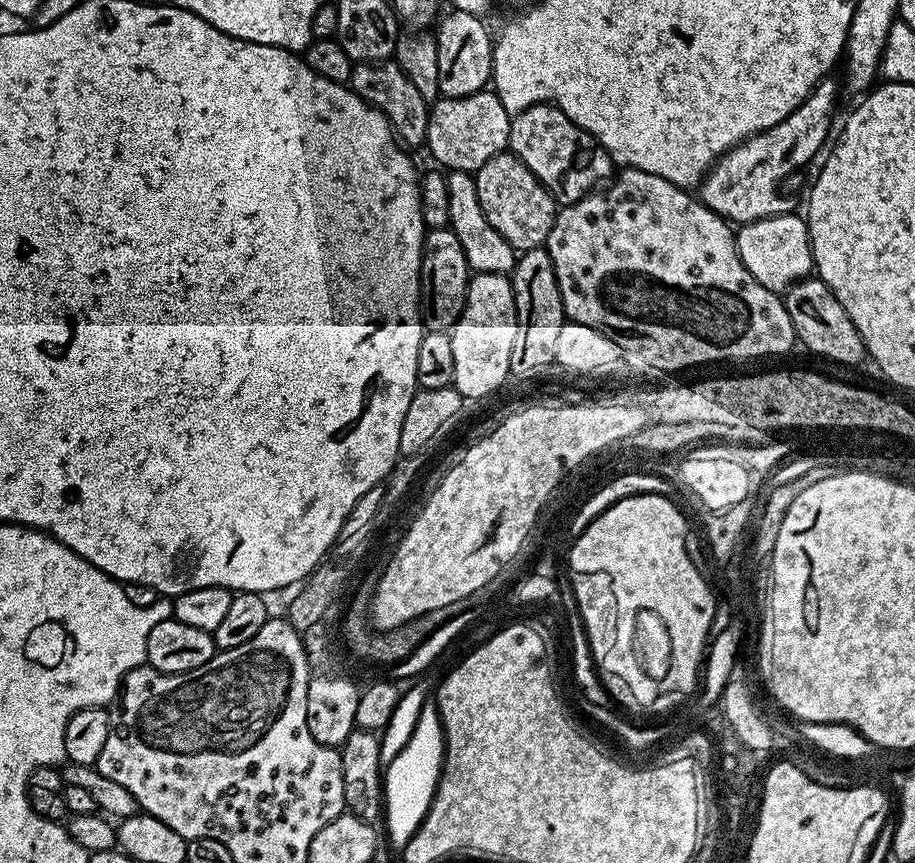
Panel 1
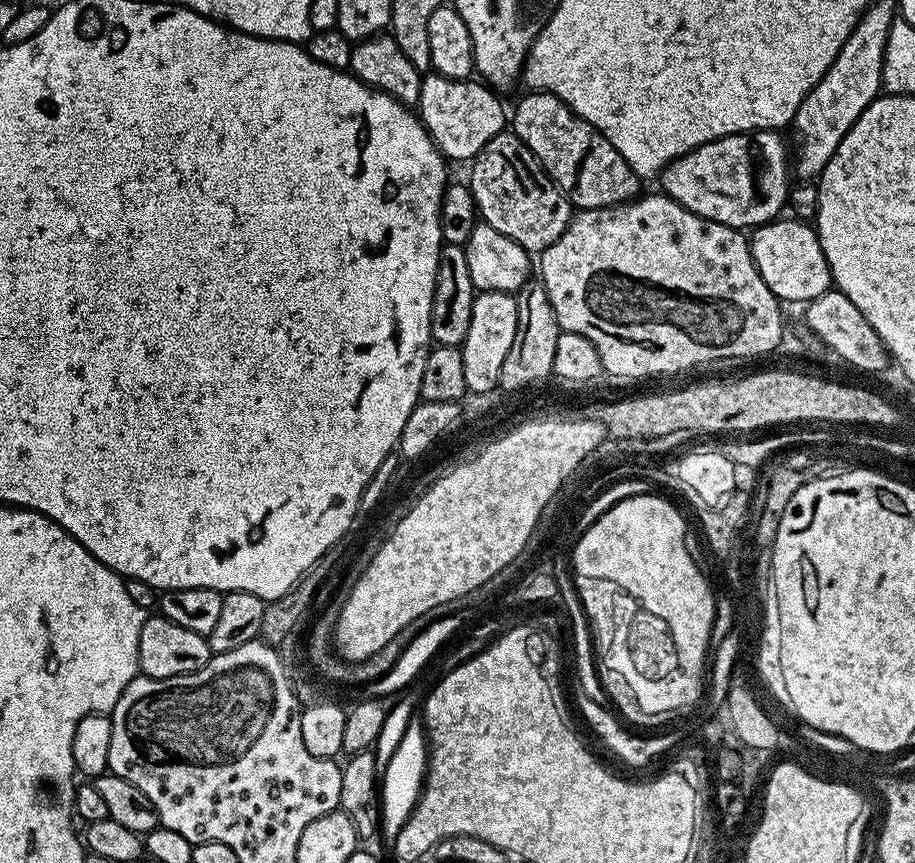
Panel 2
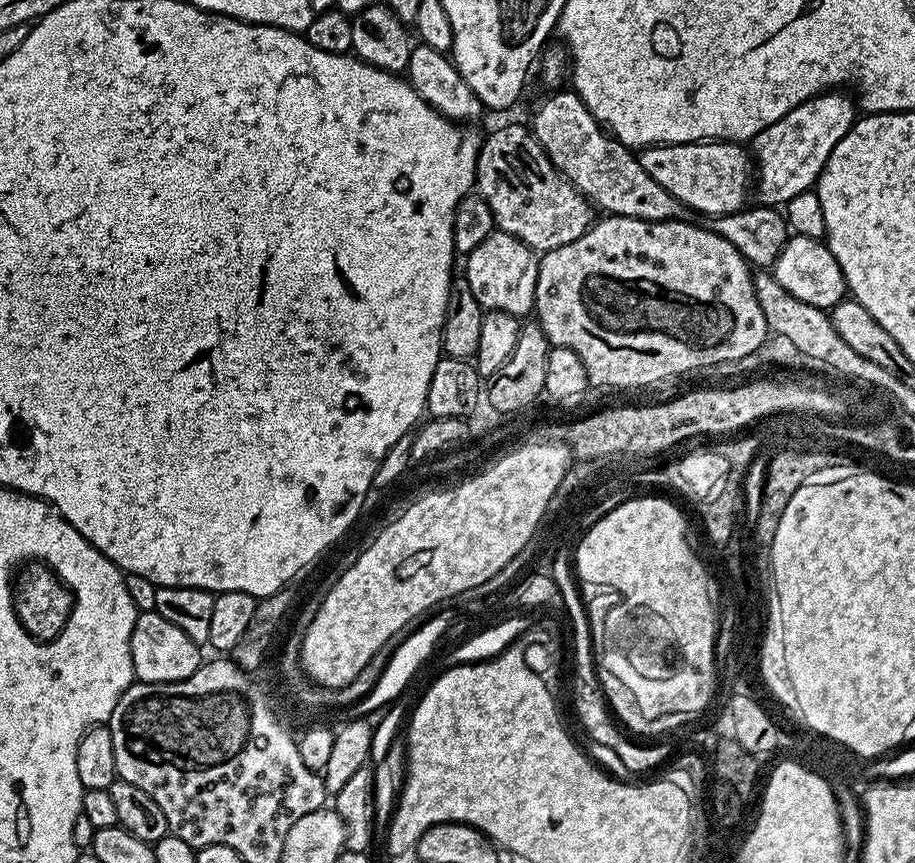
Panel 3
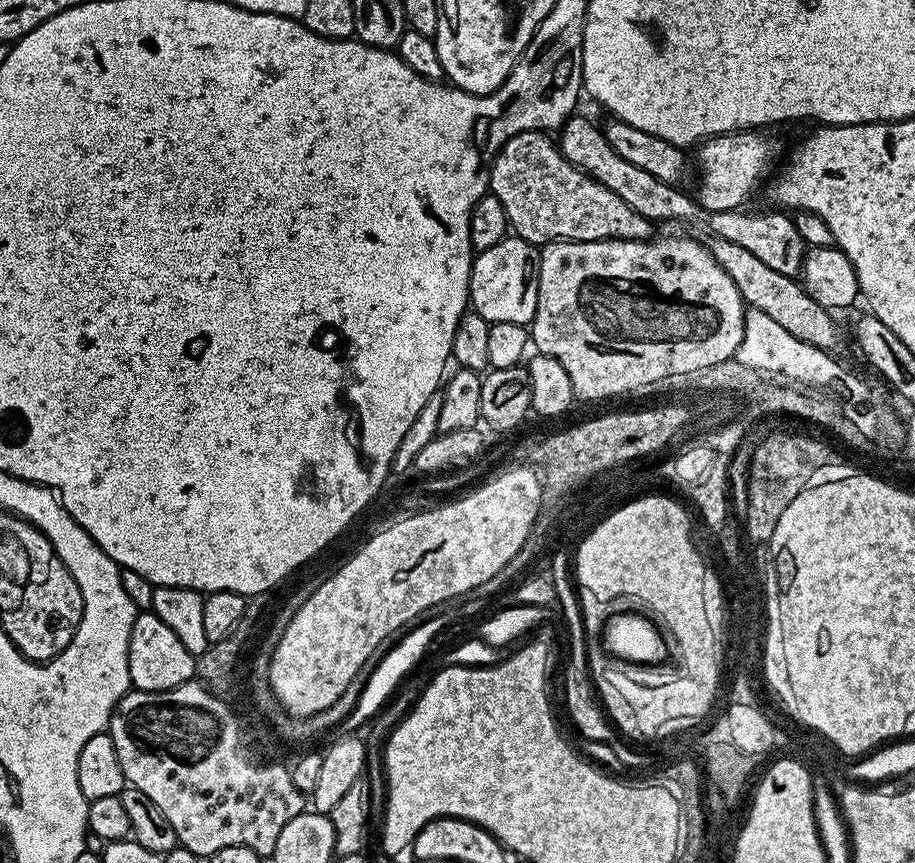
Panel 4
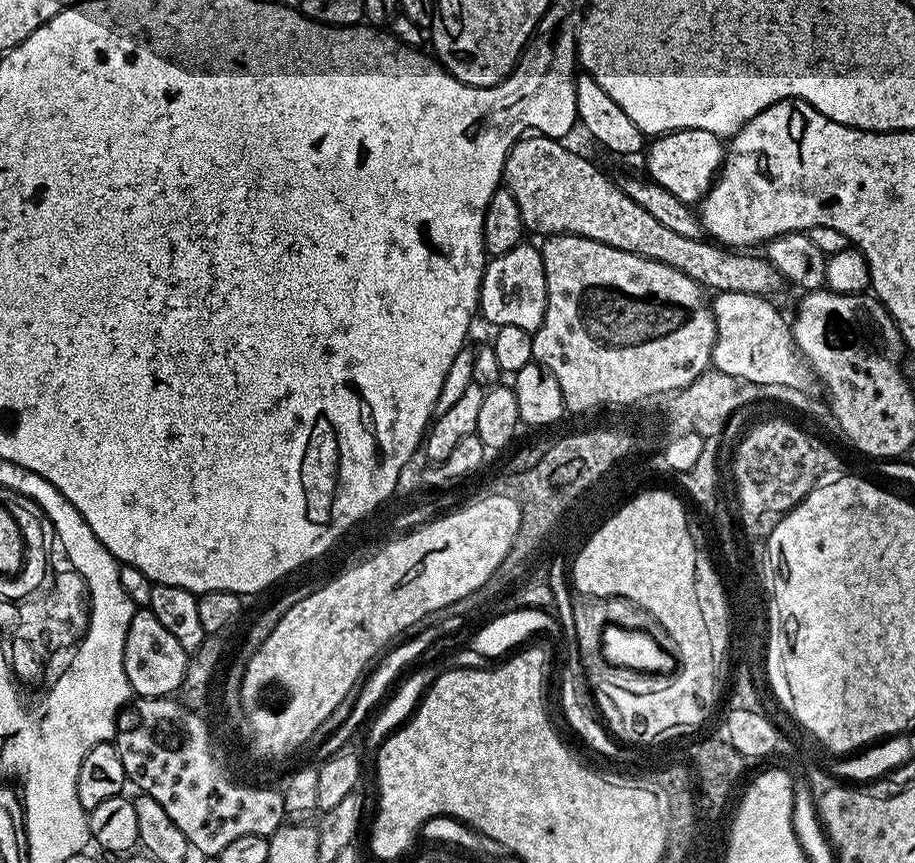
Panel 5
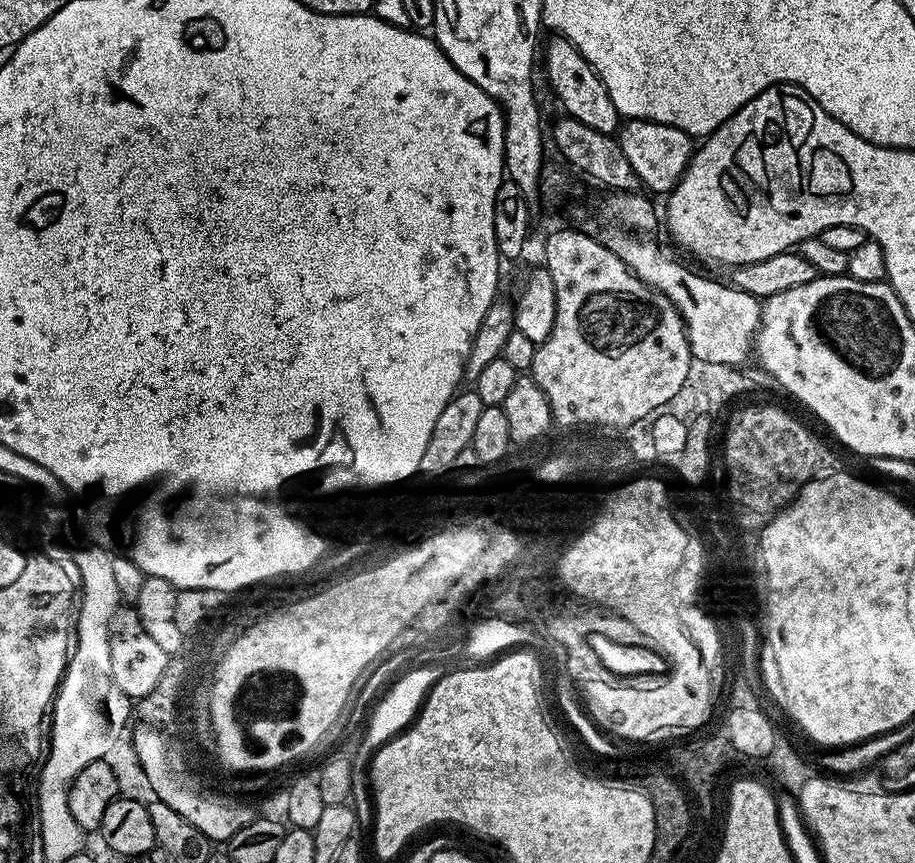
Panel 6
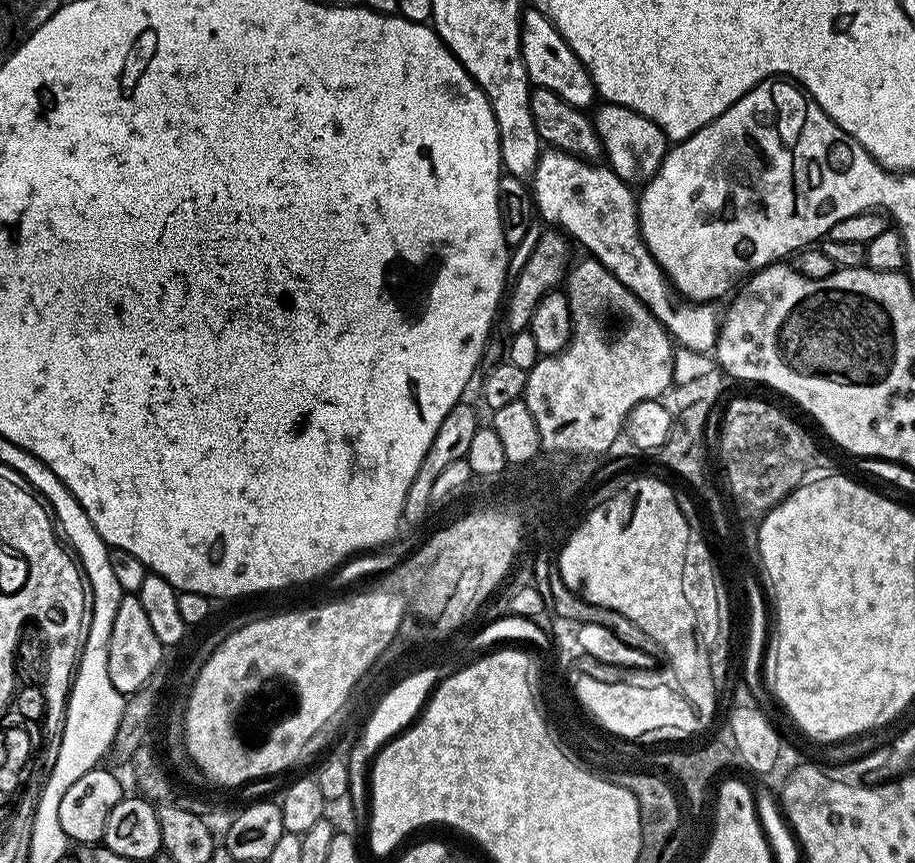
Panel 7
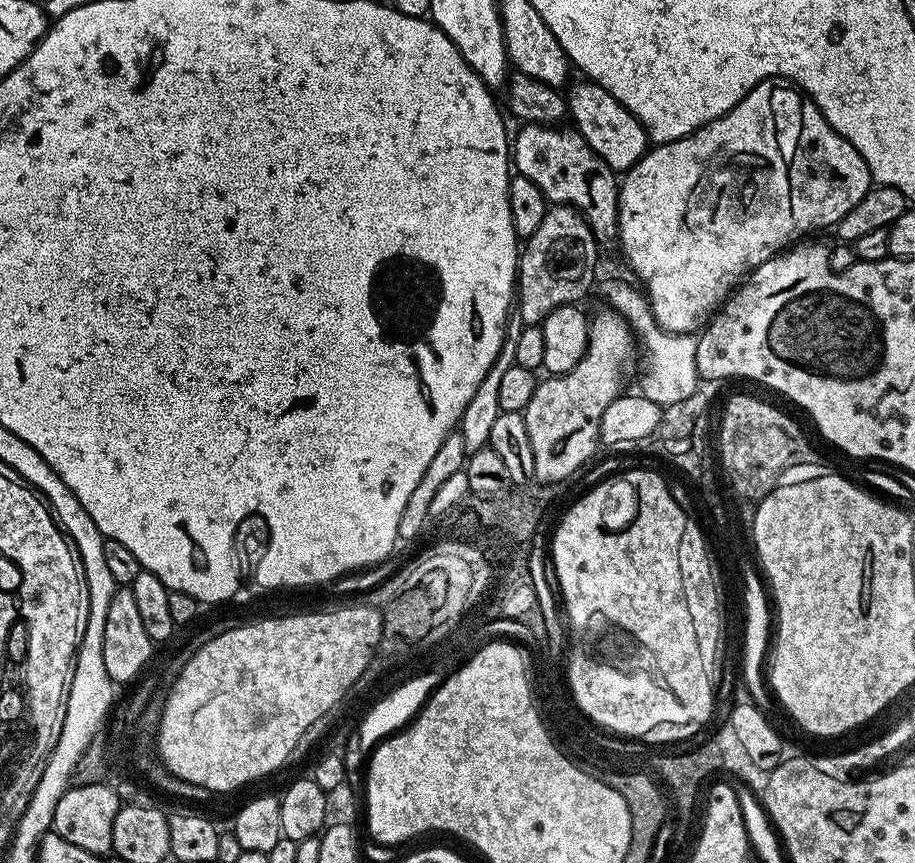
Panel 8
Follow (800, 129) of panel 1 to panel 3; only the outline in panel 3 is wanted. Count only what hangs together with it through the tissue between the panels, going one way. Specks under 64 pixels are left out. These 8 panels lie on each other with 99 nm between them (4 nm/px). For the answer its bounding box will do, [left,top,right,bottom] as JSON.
[638,140,754,218]

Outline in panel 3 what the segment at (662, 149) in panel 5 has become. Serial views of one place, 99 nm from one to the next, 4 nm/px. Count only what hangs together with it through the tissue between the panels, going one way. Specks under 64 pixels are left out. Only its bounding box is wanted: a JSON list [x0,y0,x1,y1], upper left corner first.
[750,90,858,206]

